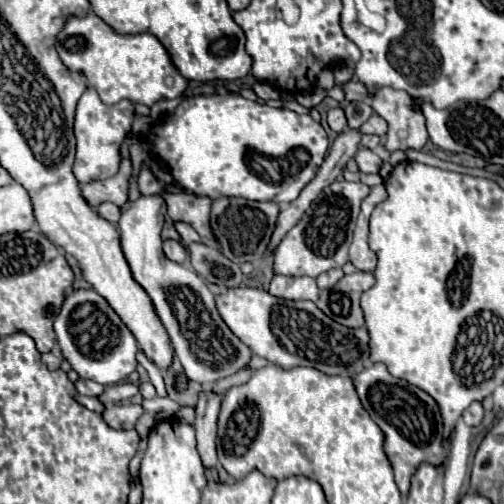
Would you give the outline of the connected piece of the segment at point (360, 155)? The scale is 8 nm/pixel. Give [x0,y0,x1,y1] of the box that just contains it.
[355,146,381,174]

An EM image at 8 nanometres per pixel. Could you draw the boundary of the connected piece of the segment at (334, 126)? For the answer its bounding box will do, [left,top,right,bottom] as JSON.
[327,108,347,132]

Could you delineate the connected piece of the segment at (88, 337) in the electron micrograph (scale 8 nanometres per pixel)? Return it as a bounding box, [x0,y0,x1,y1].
[55,288,137,384]

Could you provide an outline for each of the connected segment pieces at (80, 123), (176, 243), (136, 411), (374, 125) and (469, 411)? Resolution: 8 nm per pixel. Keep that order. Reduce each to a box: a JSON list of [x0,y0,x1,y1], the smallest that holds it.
[[73,86,135,184],[163,240,187,264],[103,404,143,430],[359,114,387,138],[463,402,483,426]]

